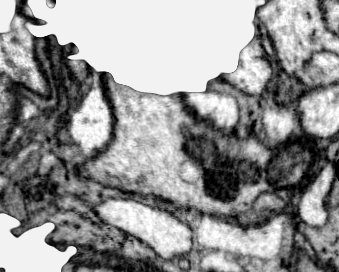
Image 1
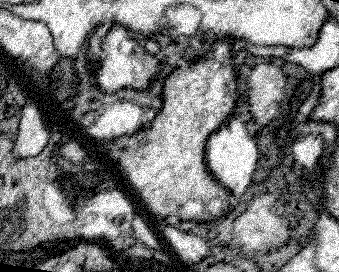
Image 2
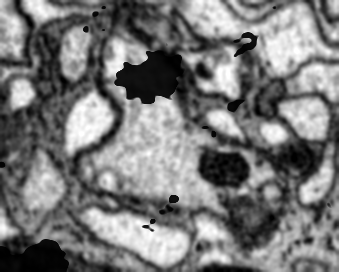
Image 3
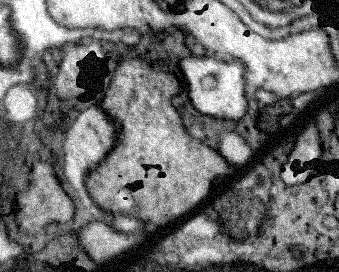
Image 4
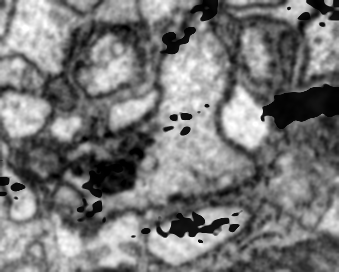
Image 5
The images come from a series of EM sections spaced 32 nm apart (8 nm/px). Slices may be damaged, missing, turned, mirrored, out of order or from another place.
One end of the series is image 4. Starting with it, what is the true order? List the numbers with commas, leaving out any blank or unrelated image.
4, 3, 2, 5, 1

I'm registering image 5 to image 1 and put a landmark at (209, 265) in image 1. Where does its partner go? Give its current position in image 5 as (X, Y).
(125, 261)

